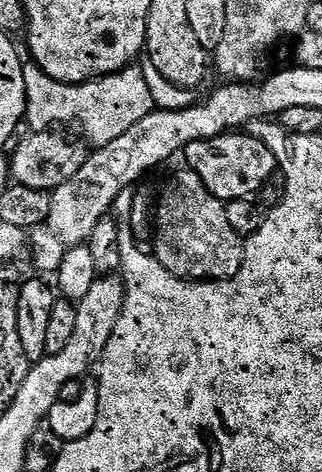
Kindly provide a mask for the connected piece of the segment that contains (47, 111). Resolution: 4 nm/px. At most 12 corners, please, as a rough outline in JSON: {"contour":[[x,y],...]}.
{"contour":[[25,64],[26,121],[78,121],[94,147],[156,109],[138,65],[64,85]]}

